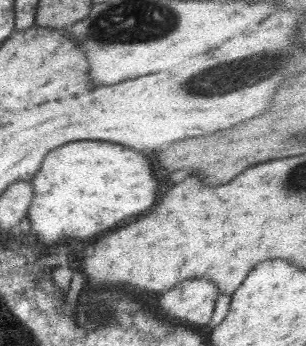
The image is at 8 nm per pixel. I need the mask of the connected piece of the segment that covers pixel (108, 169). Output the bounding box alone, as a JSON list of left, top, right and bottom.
[27,141,156,247]

